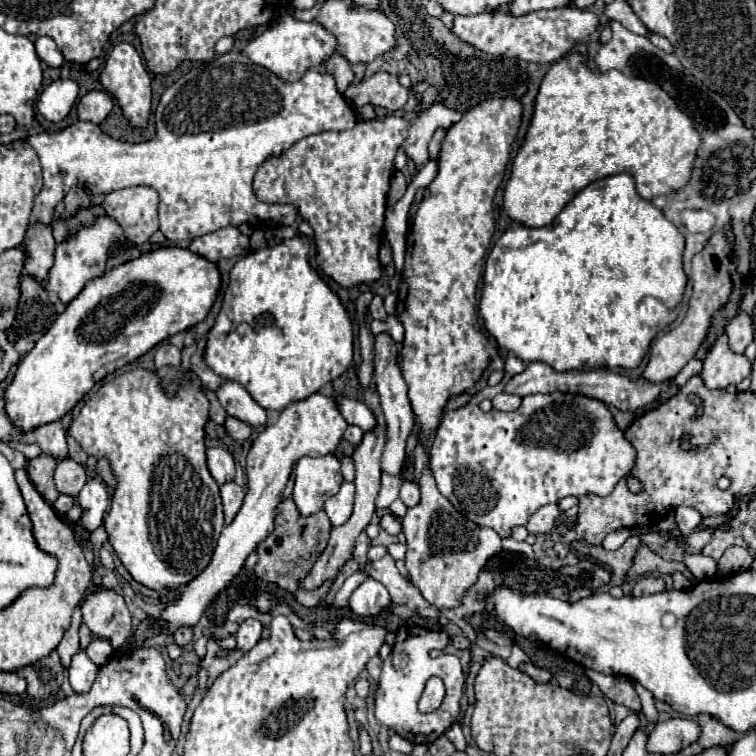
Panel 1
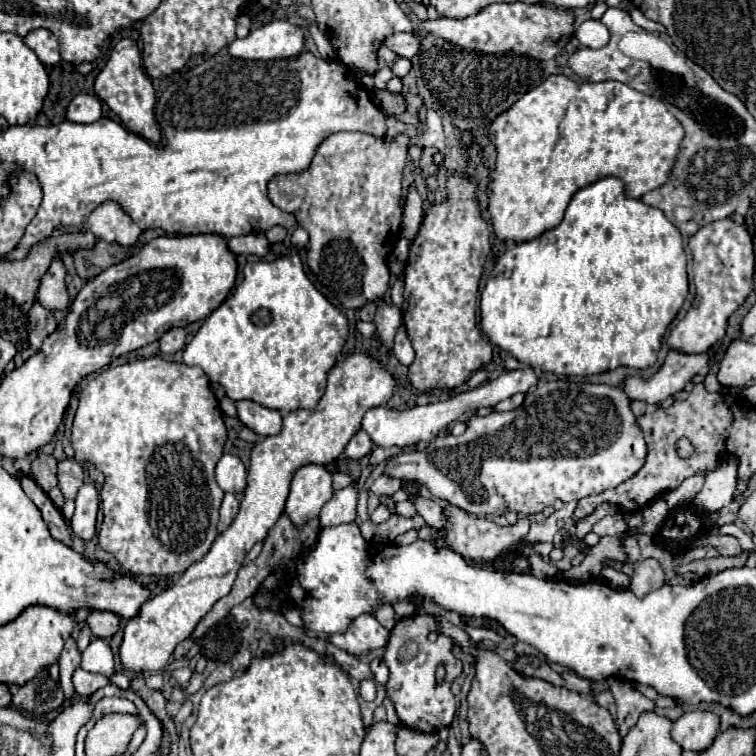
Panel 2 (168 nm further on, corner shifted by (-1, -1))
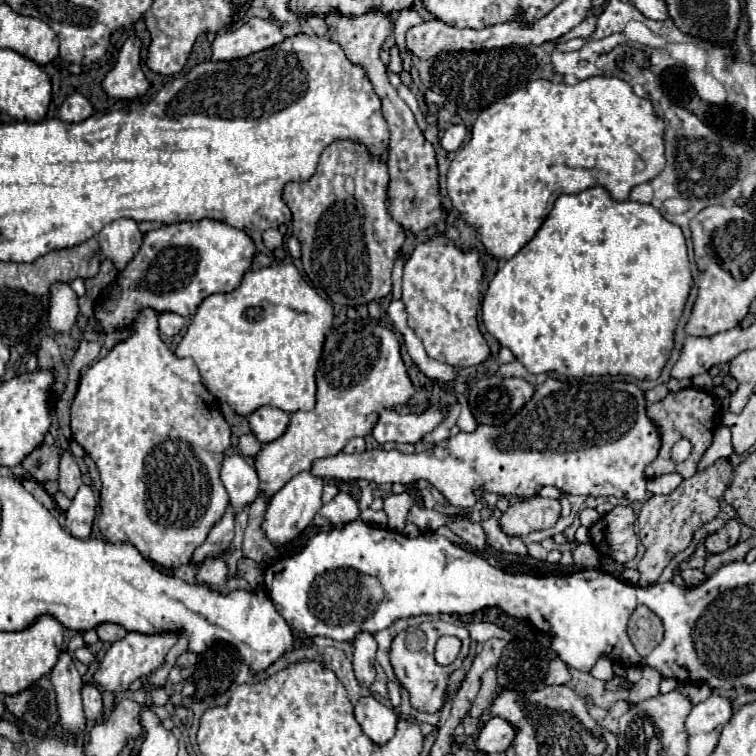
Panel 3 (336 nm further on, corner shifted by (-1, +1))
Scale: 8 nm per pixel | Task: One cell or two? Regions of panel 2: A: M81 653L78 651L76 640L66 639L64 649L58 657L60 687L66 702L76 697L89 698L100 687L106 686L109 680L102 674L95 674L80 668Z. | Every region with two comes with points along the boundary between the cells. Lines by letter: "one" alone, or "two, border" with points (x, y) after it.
A: two, border (79, 667), (73, 672), (71, 677), (76, 696)

